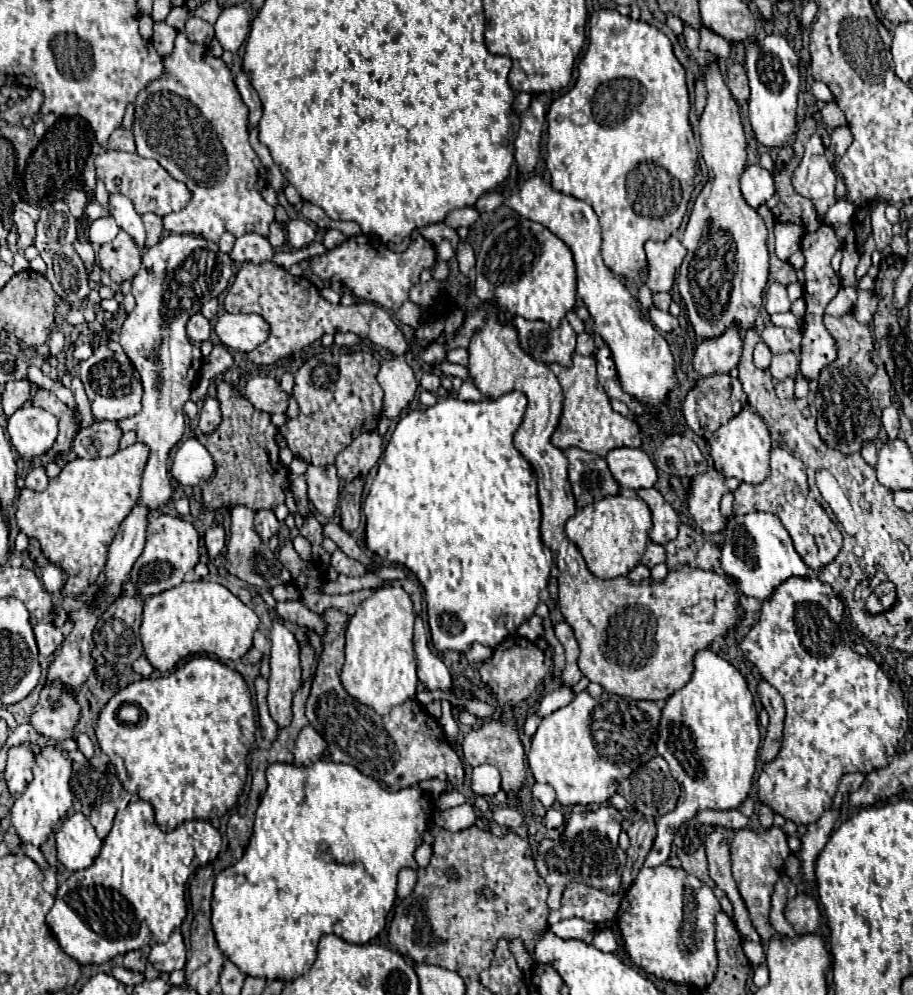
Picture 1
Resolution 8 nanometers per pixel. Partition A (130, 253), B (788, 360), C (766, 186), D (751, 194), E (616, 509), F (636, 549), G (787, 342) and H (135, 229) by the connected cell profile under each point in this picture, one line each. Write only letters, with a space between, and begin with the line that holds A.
A
B
C D
E F
G
H

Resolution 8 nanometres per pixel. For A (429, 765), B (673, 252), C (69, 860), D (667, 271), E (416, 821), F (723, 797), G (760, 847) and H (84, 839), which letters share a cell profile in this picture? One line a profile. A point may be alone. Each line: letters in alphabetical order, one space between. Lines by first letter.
A
B D
C H
E
F
G

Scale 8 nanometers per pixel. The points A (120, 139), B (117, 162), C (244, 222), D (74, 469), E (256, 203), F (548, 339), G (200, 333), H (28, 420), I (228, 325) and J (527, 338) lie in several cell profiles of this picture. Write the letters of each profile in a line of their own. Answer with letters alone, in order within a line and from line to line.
A
B
C E
D
F J
G
H
I

